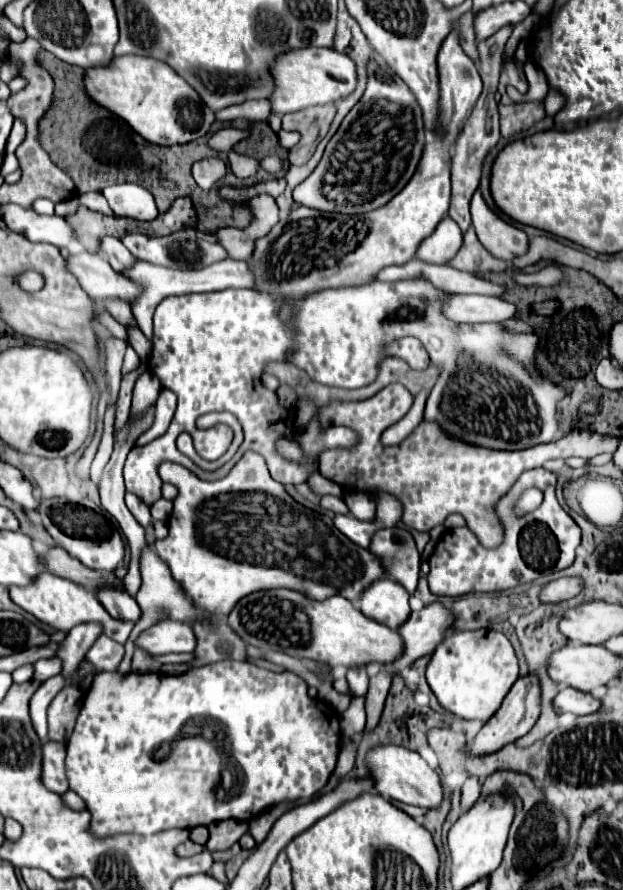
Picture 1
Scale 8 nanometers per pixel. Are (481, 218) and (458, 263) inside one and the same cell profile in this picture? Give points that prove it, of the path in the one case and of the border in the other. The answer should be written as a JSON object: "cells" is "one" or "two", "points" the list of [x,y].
{"cells":"two","points":[[471,227],[474,227],[476,236],[482,243],[482,246],[494,258],[510,263]]}

